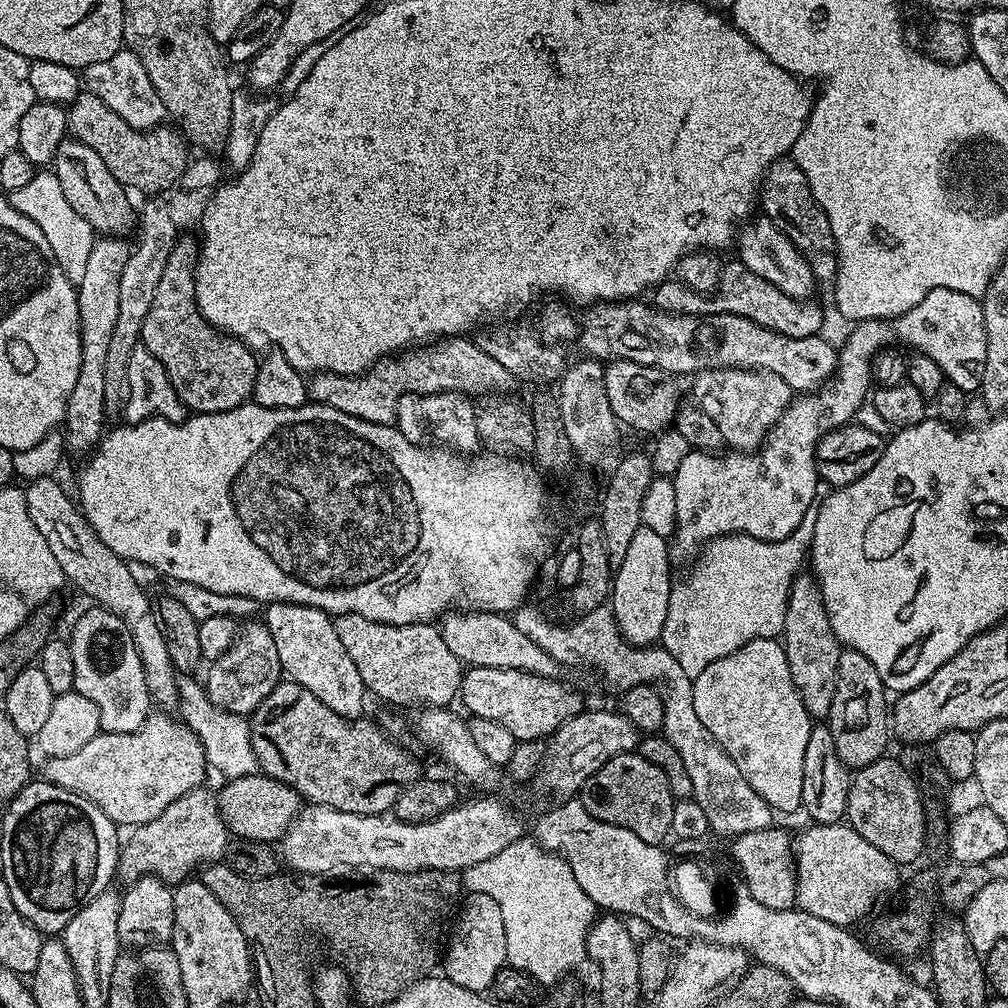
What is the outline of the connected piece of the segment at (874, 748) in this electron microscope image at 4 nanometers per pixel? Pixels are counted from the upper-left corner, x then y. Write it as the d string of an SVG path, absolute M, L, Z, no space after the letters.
M844 648L838 658L838 678L834 686L834 702L830 702L830 714L826 721L834 734L834 748L850 770L870 766L889 751L890 696L886 691L874 662L858 650Z

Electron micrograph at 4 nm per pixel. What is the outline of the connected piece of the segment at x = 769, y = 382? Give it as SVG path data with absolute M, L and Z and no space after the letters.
M712 368L695 377L695 403L718 426L725 445L737 452L754 452L794 399L792 388L778 374L746 368Z

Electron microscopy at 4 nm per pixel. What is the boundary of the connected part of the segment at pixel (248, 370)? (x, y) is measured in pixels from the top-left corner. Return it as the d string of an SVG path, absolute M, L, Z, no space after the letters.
M181 235L174 250L170 250L166 270L162 270L158 290L154 293L154 303L146 313L146 322L142 322L140 344L162 362L189 413L229 412L252 400L258 356L241 340L219 332L202 318L200 307L196 305L197 259L197 241Z

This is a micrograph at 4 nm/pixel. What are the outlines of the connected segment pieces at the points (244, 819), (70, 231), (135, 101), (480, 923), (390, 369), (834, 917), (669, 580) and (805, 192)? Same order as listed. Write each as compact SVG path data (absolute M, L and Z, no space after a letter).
M263 774L227 781L218 792L220 813L229 833L242 840L280 842L302 811L302 797L290 786Z
M37 170L34 178L26 182L26 186L7 193L8 201L18 210L18 214L26 214L42 234L46 234L46 242L50 242L50 250L54 250L54 258L58 258L58 266L74 282L79 282L86 271L86 262L90 259L90 250L97 237L92 231L90 222L66 202L66 194L62 194L62 182L58 182L55 171Z
M127 48L103 62L92 63L82 72L82 82L85 89L100 97L110 110L118 114L124 122L135 129L148 131L159 127L167 117L167 112L150 76L138 61L138 56Z
M471 893L467 897L469 900L463 901L462 907L459 909L458 915L455 917L456 929L452 932L452 941L447 941L446 951L442 956L442 972L447 976L450 982L454 982L458 986L462 986L467 992L487 993L492 987L494 978L508 964L508 955L506 954L506 922L502 922L502 910L498 910L498 902L494 902L494 898L490 898L486 894Z
M467 335L443 337L405 350L395 358L379 360L359 376L317 372L307 381L308 395L315 403L334 406L334 410L342 410L342 414L375 424L395 425L398 402L406 394L433 396L439 392L454 392L467 398L511 393L508 391L514 387L514 381L510 370L484 351L479 343L468 339L472 338Z
M841 822L839 824L817 824L813 823L812 828L805 830L794 844L794 855L796 858L796 904L799 911L809 912L814 914L814 918L826 918L826 922L834 922L839 928L848 928L849 926L856 926L859 920L864 920L868 915L873 915L872 907L875 904L883 902L887 896L892 896L900 888L900 872L901 869L890 858L886 858L886 854L882 854L882 850L878 850L878 846L870 846L870 842L866 842L866 838L862 838L862 834L858 834L858 830L854 830L851 824Z
M641 526L634 533L622 566L614 570L610 607L618 630L629 644L652 646L660 640L662 626L666 626L666 610L670 610L670 594L674 577L674 561L670 555L670 544L656 528Z
M776 160L768 167L762 191L758 196L758 204L761 209L764 207L763 215L766 219L774 222L774 226L782 230L782 234L786 234L790 242L794 242L798 254L806 258L806 266L810 266L817 281L835 281L836 272L840 268L840 250L834 238L834 230L830 226L830 218L826 218L822 206L818 206L814 198L806 182L806 174L802 174L795 160Z

